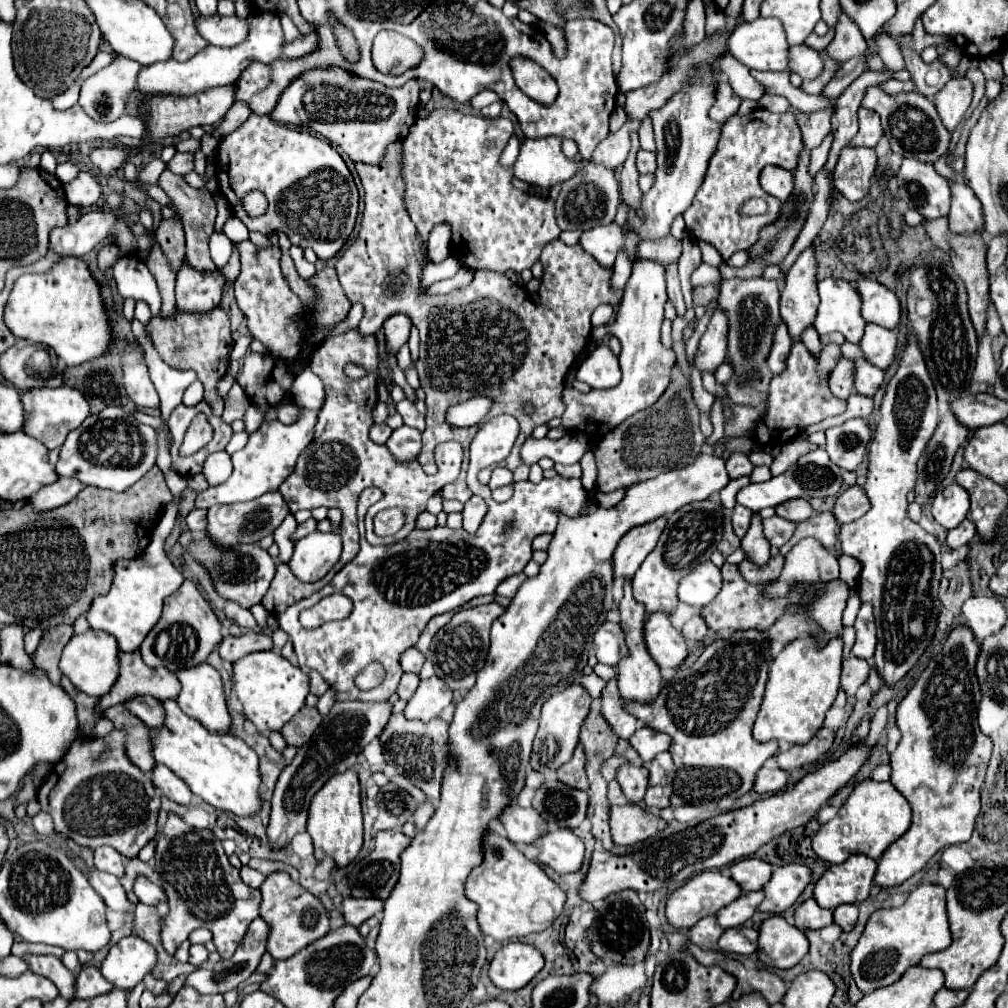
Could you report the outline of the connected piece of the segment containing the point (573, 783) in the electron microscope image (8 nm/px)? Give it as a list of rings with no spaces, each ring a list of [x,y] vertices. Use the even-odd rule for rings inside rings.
[[[578,745],[576,751],[574,751],[574,757],[564,763],[558,771],[558,781],[568,785],[568,787],[574,787],[574,789],[582,789],[582,791],[588,791],[588,779],[586,779],[586,771],[584,771],[584,751],[582,747]]]

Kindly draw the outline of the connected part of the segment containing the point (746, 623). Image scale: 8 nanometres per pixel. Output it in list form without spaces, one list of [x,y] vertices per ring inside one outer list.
[[[724,563],[720,571],[722,571],[722,589],[720,589],[718,597],[700,609],[702,619],[714,631],[720,631],[720,629],[742,629],[742,627],[768,629],[784,613],[786,607],[800,603],[800,597],[804,593],[804,589],[796,589],[796,591],[790,591],[790,595],[786,599],[764,599],[762,597],[762,589],[768,583],[764,583],[764,585],[746,583],[742,579],[742,575],[738,573],[738,565]]]

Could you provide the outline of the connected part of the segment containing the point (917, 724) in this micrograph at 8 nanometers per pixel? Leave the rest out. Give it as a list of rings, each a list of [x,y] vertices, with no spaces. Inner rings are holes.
[[[956,627],[948,635],[942,651],[928,663],[922,677],[910,689],[910,693],[900,701],[896,711],[896,723],[902,731],[902,739],[896,751],[890,755],[892,777],[890,783],[908,799],[912,807],[912,825],[896,843],[892,843],[882,859],[878,861],[878,871],[874,885],[878,887],[896,887],[910,879],[914,873],[922,871],[924,865],[944,847],[966,843],[972,835],[974,821],[980,811],[980,789],[984,783],[986,767],[992,753],[990,737],[982,735],[976,721],[976,709],[980,703],[980,687],[976,679],[976,657],[980,647],[974,643],[968,627]]]

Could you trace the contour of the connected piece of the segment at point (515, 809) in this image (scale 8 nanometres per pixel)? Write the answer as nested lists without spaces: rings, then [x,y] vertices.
[[[510,805],[498,819],[504,825],[510,841],[532,843],[546,833],[546,821],[532,807],[524,809],[520,805]]]

